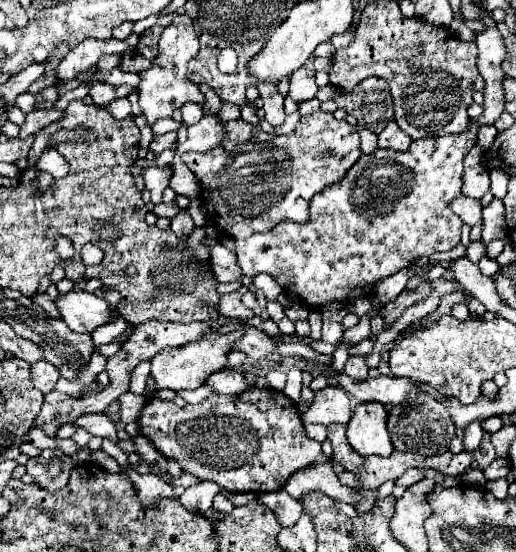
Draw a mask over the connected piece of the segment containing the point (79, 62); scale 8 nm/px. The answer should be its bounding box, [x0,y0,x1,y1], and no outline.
[58,35,138,80]

